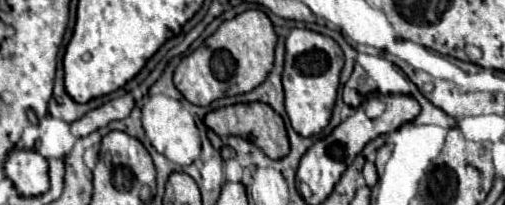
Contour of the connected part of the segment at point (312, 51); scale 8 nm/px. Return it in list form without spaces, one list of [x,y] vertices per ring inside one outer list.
[[[293,28],[289,32],[289,36],[285,38],[283,88],[285,88],[285,110],[297,134],[307,138],[319,134],[329,124],[341,68],[343,52],[333,38],[317,34],[307,28]]]

